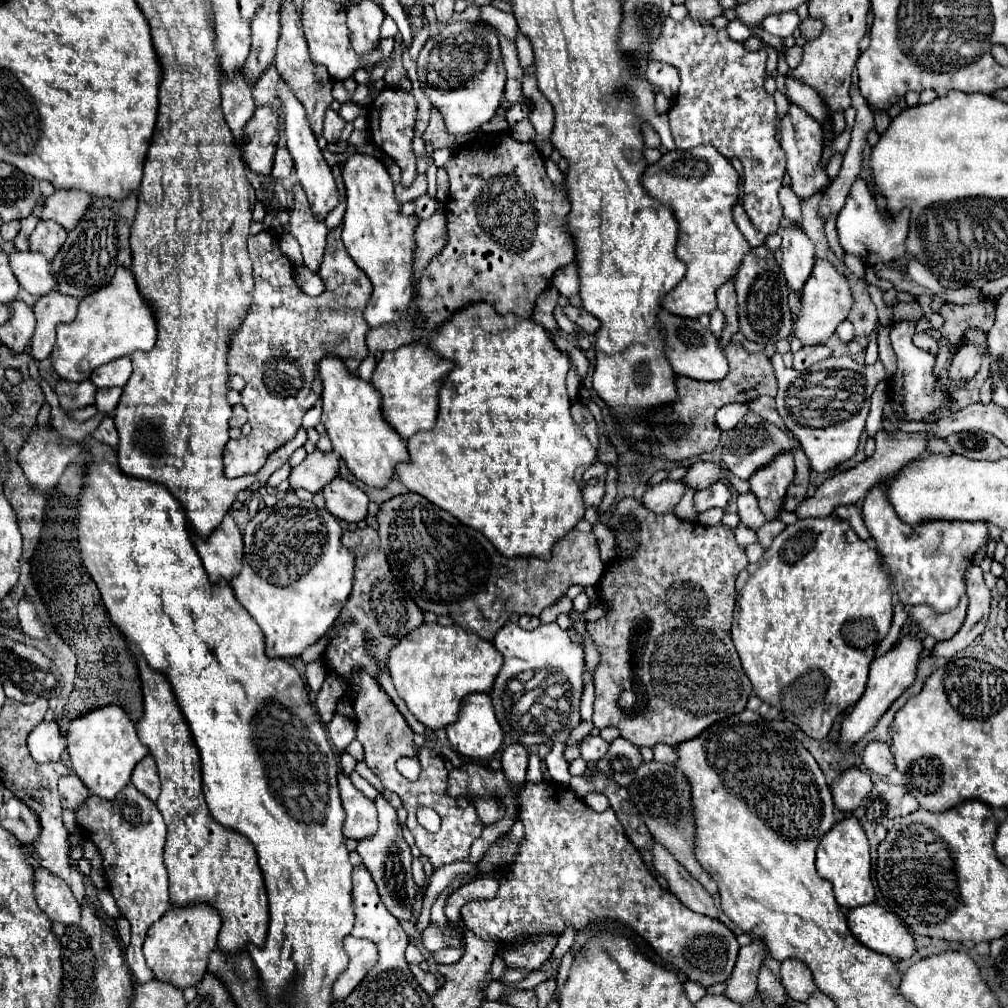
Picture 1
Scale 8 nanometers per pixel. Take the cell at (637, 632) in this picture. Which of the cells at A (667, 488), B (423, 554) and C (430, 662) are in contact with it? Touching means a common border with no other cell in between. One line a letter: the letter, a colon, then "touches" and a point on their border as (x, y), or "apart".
A: touches (654, 512)
B: touches (601, 575)
C: apart

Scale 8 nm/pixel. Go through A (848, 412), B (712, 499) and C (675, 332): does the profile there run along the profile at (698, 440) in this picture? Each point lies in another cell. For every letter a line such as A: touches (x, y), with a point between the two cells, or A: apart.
A: touches (774, 375)
B: apart
C: touches (708, 380)

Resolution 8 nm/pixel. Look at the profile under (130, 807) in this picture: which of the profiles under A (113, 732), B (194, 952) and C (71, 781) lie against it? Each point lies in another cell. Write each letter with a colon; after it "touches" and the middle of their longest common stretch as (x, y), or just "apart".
A: touches (112, 798)
B: touches (143, 943)
C: touches (82, 802)

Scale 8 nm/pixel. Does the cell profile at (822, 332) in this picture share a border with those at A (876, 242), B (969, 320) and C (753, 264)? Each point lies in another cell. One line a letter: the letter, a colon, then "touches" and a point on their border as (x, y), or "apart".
A: apart
B: apart
C: touches (790, 326)

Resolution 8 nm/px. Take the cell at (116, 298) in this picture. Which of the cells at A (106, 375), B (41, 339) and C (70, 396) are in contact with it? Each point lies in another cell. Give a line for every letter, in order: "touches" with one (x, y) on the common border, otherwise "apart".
A: touches (105, 363)
B: touches (61, 323)
C: touches (72, 380)

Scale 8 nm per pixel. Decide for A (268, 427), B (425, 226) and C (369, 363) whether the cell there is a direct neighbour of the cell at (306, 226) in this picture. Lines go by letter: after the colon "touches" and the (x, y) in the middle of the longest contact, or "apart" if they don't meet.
A: touches (324, 250)
B: apart
C: apart

